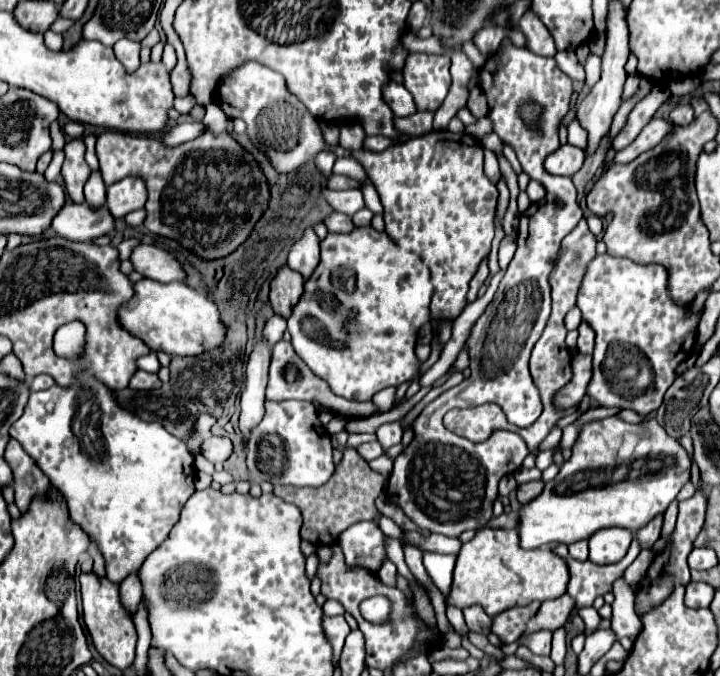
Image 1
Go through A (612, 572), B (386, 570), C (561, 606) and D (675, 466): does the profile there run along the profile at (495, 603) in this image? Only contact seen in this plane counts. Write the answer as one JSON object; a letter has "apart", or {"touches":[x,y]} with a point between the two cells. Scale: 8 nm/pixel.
{"A":{"touches":[569,575]},"B":"apart","C":{"touches":[554,599]},"D":{"touches":[523,546]}}

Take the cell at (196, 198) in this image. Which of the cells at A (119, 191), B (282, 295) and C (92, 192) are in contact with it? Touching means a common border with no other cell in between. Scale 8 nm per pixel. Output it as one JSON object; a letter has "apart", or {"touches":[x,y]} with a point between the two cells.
{"A":{"touches":[135,176]},"B":"apart","C":{"touches":[102,177]}}

